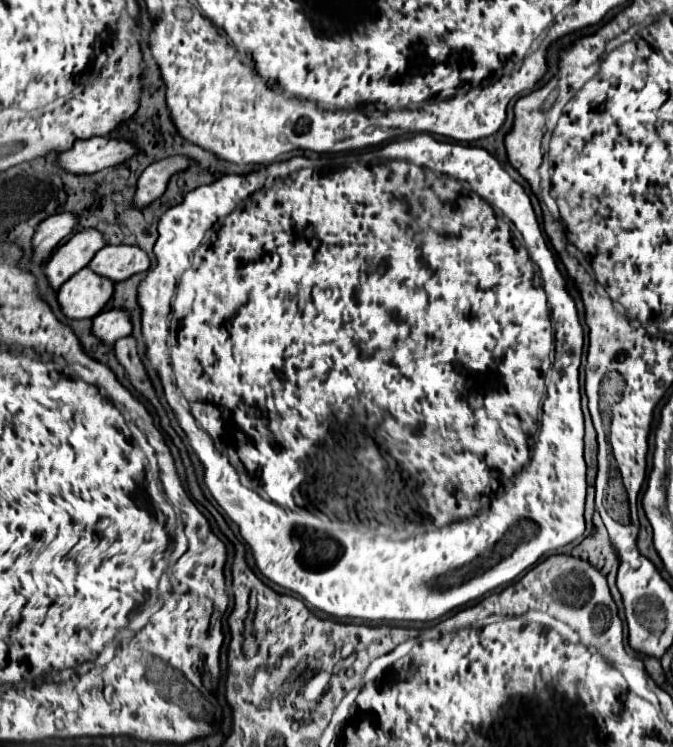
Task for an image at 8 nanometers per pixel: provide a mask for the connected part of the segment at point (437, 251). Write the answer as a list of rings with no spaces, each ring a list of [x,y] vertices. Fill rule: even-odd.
[[[422,133],[388,143],[376,149],[376,153],[384,155],[376,157],[362,151],[358,155],[320,157],[316,161],[294,157],[246,175],[224,175],[216,183],[190,191],[184,201],[168,209],[158,223],[160,237],[154,245],[158,263],[140,283],[138,303],[142,307],[146,353],[160,375],[165,398],[206,467],[210,493],[228,517],[240,525],[258,569],[270,581],[296,593],[333,618],[434,621],[500,585],[512,583],[522,571],[538,563],[544,553],[548,555],[584,533],[586,465],[579,383],[584,332],[575,302],[558,271],[556,257],[544,241],[530,197],[486,149],[440,143]],[[438,171],[470,183],[476,193],[466,193],[466,187],[456,185],[454,179],[442,179]],[[154,307],[172,308],[169,325],[154,321]],[[552,347],[554,363],[550,369],[548,357]],[[548,371],[552,371],[550,383],[546,385],[546,399],[542,399]]]

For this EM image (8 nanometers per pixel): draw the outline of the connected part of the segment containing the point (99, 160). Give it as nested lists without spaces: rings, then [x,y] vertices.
[[[96,137],[90,141],[78,141],[70,151],[58,155],[58,165],[70,173],[98,173],[124,163],[134,155],[134,145],[126,139]]]

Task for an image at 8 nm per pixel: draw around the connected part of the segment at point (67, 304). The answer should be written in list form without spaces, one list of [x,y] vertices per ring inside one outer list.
[[[88,267],[72,275],[58,291],[58,301],[68,319],[96,317],[114,293],[114,281]]]

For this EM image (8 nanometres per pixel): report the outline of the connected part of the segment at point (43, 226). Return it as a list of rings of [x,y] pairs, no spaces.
[[[62,211],[58,215],[52,215],[50,219],[42,221],[36,229],[34,235],[34,261],[42,261],[56,245],[60,239],[70,235],[76,227],[76,217],[70,215],[70,211]]]

